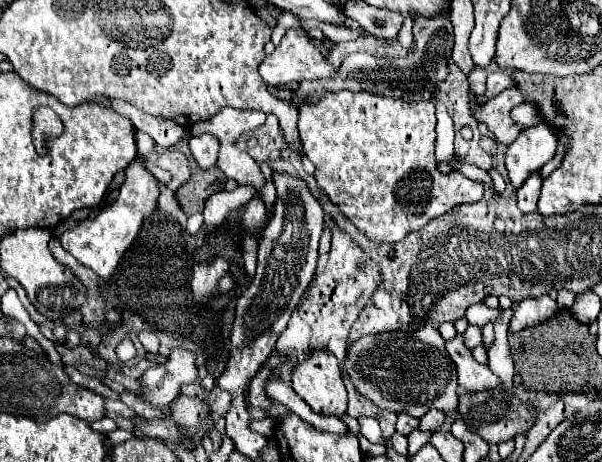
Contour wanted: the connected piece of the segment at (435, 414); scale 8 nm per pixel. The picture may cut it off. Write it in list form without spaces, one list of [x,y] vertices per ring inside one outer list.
[[[427,411],[427,415],[421,417],[419,431],[437,431],[445,423],[445,415],[441,411]]]

